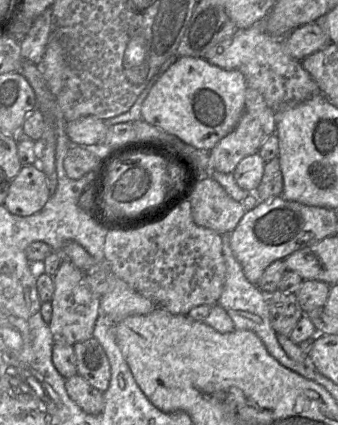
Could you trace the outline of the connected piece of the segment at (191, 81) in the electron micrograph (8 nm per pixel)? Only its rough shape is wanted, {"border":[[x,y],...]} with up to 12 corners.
{"border":[[180,57],[141,119],[210,151],[237,125],[240,71]]}

